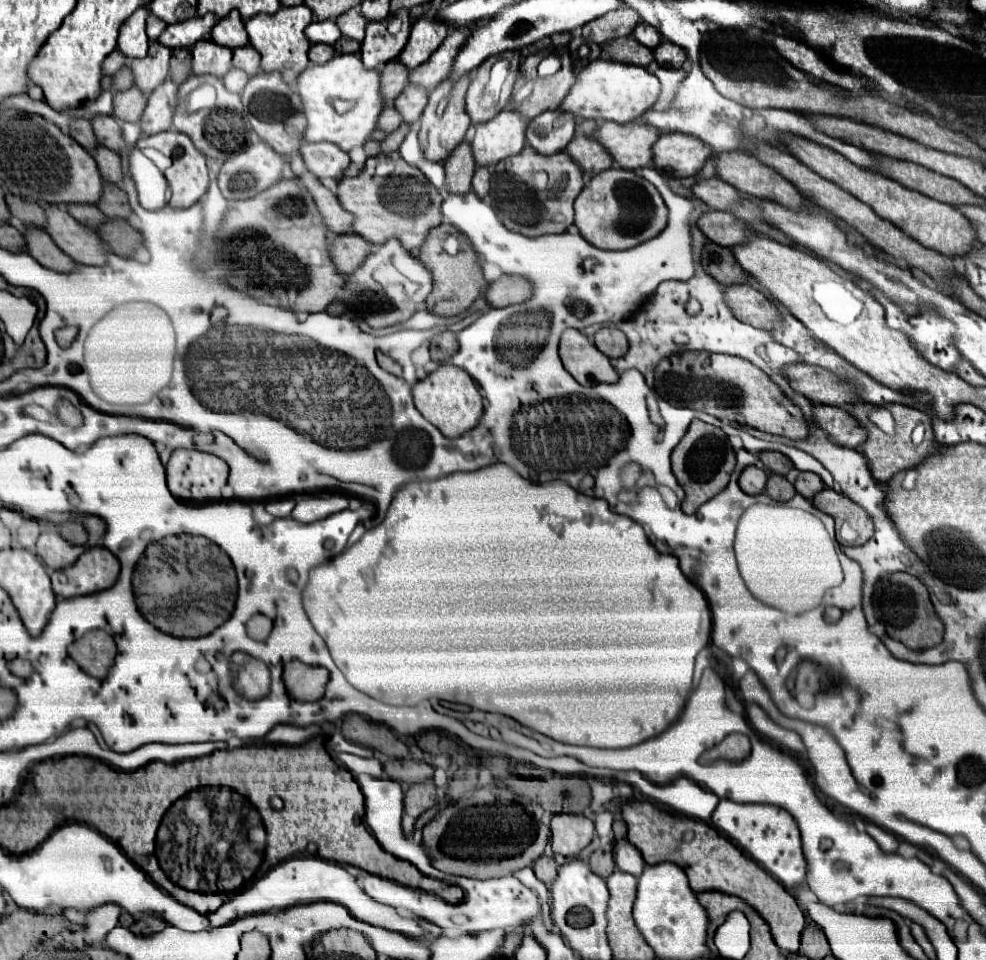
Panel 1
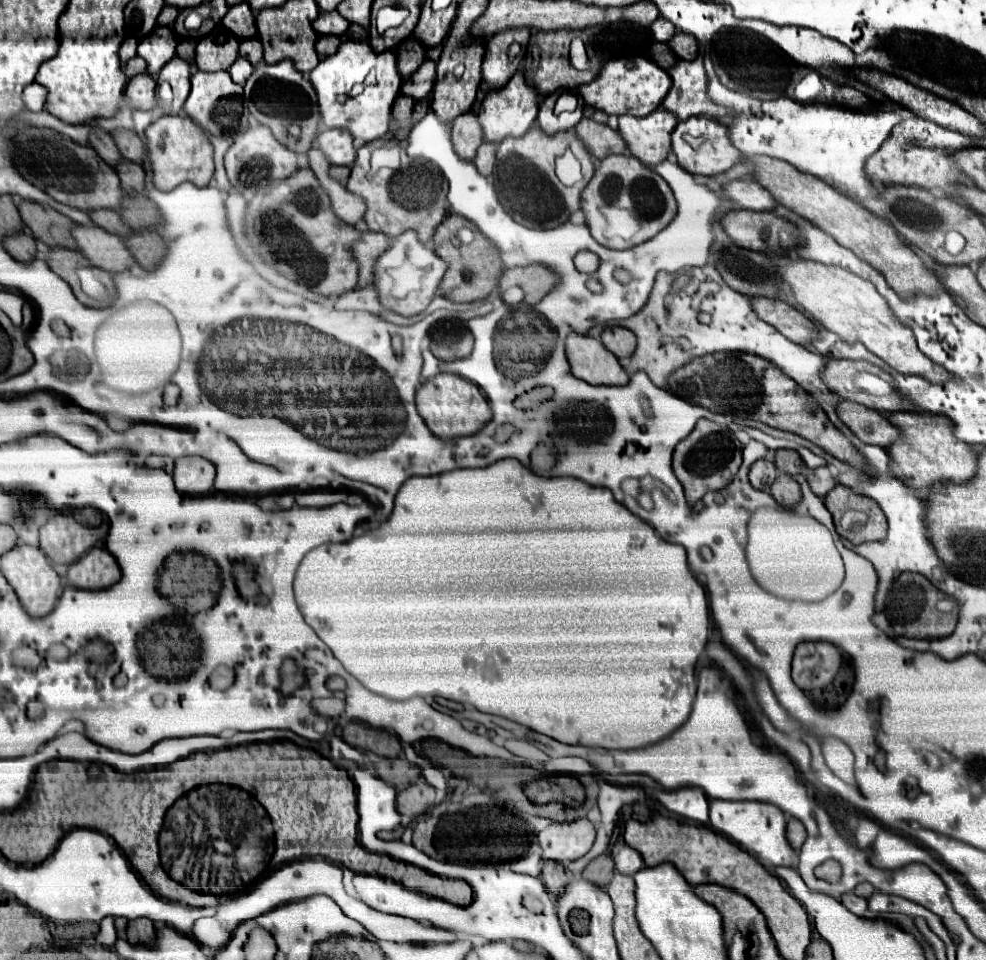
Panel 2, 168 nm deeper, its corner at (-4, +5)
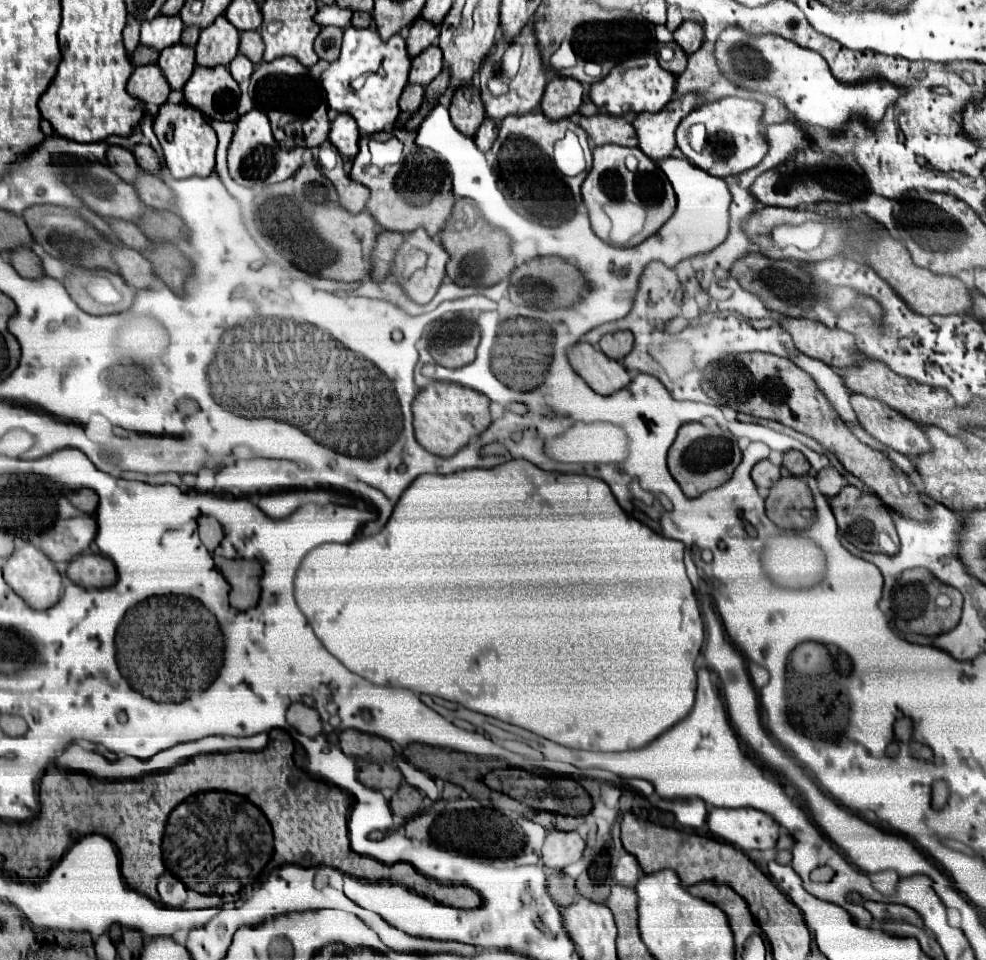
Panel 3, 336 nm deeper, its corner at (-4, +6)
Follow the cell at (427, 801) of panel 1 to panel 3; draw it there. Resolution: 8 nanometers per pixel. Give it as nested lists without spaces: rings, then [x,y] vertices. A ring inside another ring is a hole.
[[[401,784],[399,790],[393,794],[393,798],[389,800],[389,808],[395,816],[411,818],[421,810],[421,802],[423,802],[423,794],[417,788],[409,784]]]

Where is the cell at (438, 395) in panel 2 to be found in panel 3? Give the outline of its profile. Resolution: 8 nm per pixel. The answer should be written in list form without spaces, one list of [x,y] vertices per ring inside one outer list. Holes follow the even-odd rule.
[[[431,382],[417,394],[413,402],[415,438],[427,452],[437,454],[441,458],[453,456],[469,442],[469,438],[485,432],[489,424],[491,424],[489,398],[459,384]]]

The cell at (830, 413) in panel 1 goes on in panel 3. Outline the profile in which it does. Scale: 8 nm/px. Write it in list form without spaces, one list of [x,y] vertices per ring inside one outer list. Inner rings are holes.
[[[851,394],[851,406],[859,418],[859,424],[877,440],[891,446],[893,450],[917,458],[931,450],[931,442],[925,436],[925,430],[905,418],[901,412],[891,406],[867,398],[863,394]]]

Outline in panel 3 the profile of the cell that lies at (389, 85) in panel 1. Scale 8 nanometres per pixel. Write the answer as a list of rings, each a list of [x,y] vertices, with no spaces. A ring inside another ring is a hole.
[[[419,16],[411,28],[409,28],[409,36],[407,36],[407,50],[409,50],[409,56],[415,56],[415,54],[421,54],[427,46],[431,46],[431,42],[439,36],[439,30],[437,30],[437,24],[425,20],[423,16]]]

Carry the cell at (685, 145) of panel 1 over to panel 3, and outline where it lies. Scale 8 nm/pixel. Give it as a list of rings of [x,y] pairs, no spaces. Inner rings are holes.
[[[727,96],[727,98],[715,100],[715,102],[705,102],[699,108],[695,108],[679,124],[679,128],[677,128],[679,148],[691,160],[691,164],[699,166],[701,170],[705,170],[705,172],[709,172],[713,176],[727,178],[727,176],[741,174],[741,172],[745,172],[749,168],[755,168],[767,154],[767,142],[765,142],[765,136],[763,136],[761,116],[763,116],[763,104],[757,102],[757,100],[745,100],[745,98]],[[693,124],[703,124],[707,128],[707,136],[709,136],[709,142],[713,144],[713,148],[707,148],[703,152],[695,152],[687,144],[681,144],[681,140],[687,140],[689,128]]]

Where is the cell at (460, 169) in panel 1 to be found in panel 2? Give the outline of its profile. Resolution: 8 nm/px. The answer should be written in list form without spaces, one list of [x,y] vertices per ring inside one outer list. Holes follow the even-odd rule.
[[[471,111],[457,117],[451,125],[451,131],[453,131],[455,153],[461,159],[471,161],[479,149],[479,143],[483,143],[483,135],[481,135],[481,127],[477,123],[477,117]]]

